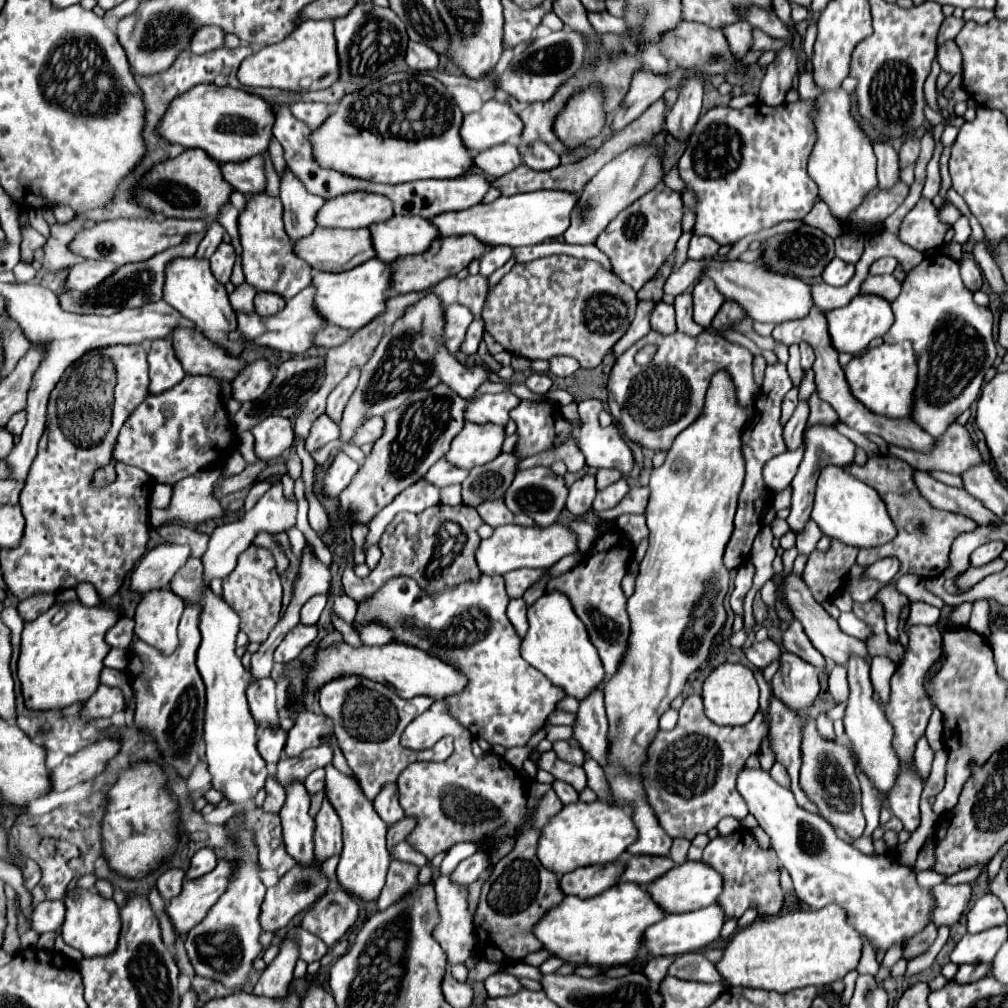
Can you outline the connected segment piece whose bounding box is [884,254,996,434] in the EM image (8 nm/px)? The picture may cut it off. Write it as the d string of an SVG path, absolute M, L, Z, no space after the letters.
M946 254L926 256L906 274L902 292L892 302L892 312L896 320L884 334L884 342L912 340L918 354L920 372L912 416L926 432L940 434L972 406L980 394L986 370L996 360L992 312L972 300L972 292L960 278L958 264Z

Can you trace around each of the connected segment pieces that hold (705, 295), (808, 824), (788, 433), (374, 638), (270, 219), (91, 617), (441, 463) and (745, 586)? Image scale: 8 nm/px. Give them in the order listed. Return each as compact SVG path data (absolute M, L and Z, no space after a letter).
M700 278L700 282L692 290L694 298L694 320L702 328L708 328L720 306L726 302L726 298L716 290L714 282L710 278Z
M744 766L736 778L736 788L750 814L770 836L770 844L776 850L780 864L794 880L796 896L810 908L838 904L848 912L848 920L862 936L868 938L876 952L886 952L894 944L904 948L912 936L922 932L932 922L932 912L936 910L932 888L918 886L914 868L902 864L898 856L868 856L852 848L836 836L830 822L802 810L792 792L776 784L762 768Z
M798 400L798 406L796 406L792 418L784 426L784 440L786 440L788 448L794 450L802 444L802 432L806 428L806 420L808 420L808 400Z
M368 624L358 628L360 638L366 646L384 646L392 642L392 632L380 624Z
M266 190L248 196L246 208L238 216L238 232L242 244L242 270L246 282L256 290L292 298L312 282L312 266L292 252L292 242L284 230L282 204L278 198L268 196Z
M74 600L68 602L68 616L60 624L54 624L52 618L60 606L62 604L54 604L38 620L26 622L22 630L18 680L22 682L24 702L30 710L66 708L78 700L88 700L96 692L104 668L102 660L110 650L104 636L120 618L120 614L110 608L88 608L80 600Z
M440 458L428 472L426 472L426 480L432 482L438 488L450 486L450 484L462 484L462 480L468 476L468 470L456 468L454 464L448 464L446 458Z
M746 562L738 568L738 574L736 574L736 580L734 580L734 590L730 594L730 606L736 614L744 614L742 610L742 600L746 596L746 592L750 590L752 586L752 578L754 578L754 566L752 562Z

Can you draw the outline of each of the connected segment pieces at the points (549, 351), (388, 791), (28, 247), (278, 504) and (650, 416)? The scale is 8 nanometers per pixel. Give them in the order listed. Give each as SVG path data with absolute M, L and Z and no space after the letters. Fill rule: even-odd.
M546 256L524 264L514 264L514 268L494 288L490 288L488 300L482 308L482 320L486 322L490 336L504 348L514 350L516 356L528 360L572 356L582 368L596 368L632 324L636 304L636 292L598 262L578 260L572 256Z
M384 784L384 788L374 798L374 810L386 824L394 824L404 818L404 810L398 802L398 784Z
M30 224L20 226L20 232L22 232L22 242L20 242L20 258L22 258L22 262L32 264L32 256L34 256L34 252L36 252L38 248L42 248L42 246L44 246L46 238L44 238L40 232L36 232Z
M274 482L272 488L256 502L256 506L250 512L246 512L240 520L226 522L222 526L216 526L216 530L210 536L208 550L204 554L204 586L210 586L210 582L214 578L228 576L234 570L240 552L244 552L250 546L252 538L258 532L270 528L272 534L280 534L280 532L288 532L294 524L296 524L296 502L294 500L288 500L284 496L282 482Z
M652 330L616 358L606 386L610 414L620 422L624 434L632 442L650 450L668 450L674 438L702 414L704 396L716 370L728 370L732 374L740 404L748 406L754 402L758 386L752 378L752 352L748 348L708 332L702 332L700 336L692 338L680 332L662 336L660 332ZM646 344L656 344L658 352L650 364L638 366L634 362L634 356Z

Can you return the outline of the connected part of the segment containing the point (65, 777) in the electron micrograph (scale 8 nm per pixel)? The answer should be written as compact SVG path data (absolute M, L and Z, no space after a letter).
M102 738L100 742L66 756L62 764L52 770L52 790L62 792L78 782L96 778L116 752L120 752L120 742L116 738Z

